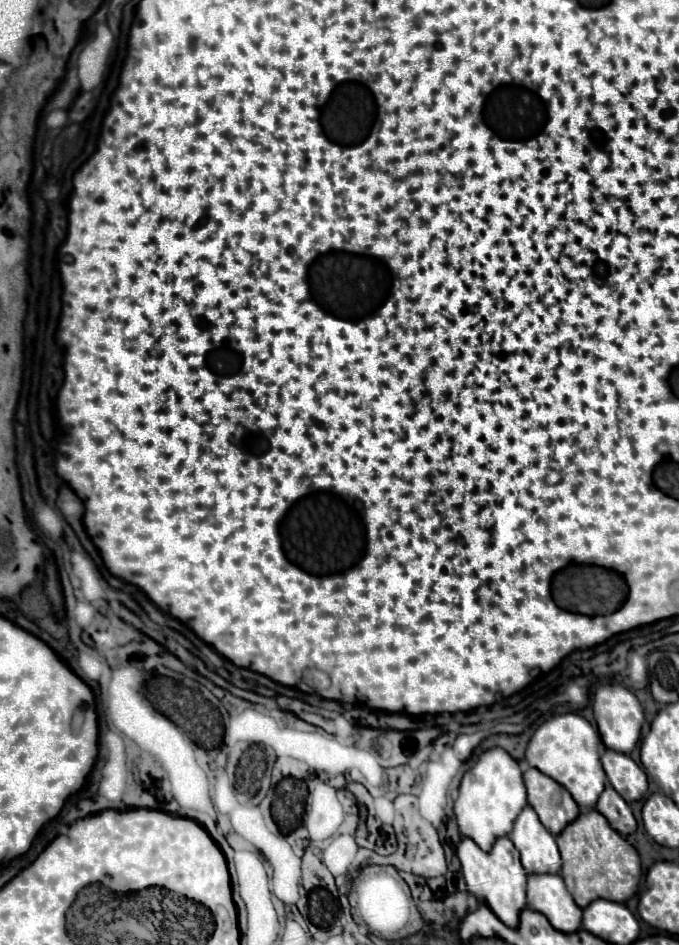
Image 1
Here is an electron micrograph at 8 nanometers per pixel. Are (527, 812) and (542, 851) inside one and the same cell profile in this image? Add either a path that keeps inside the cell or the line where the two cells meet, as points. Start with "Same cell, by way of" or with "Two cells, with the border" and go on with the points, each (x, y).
Same cell, by way of (530, 834)

